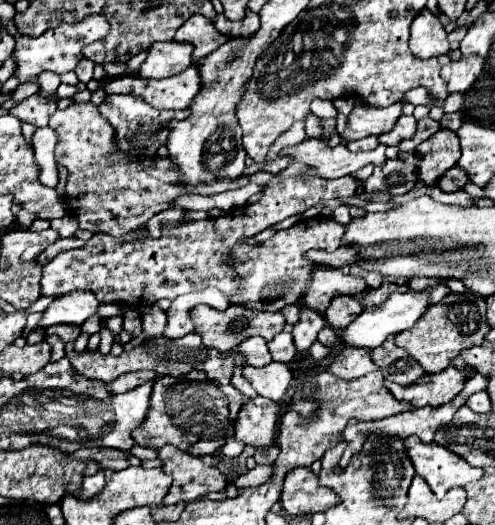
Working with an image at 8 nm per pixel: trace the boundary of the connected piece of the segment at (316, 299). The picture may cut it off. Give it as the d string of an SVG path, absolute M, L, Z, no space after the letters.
M319 268L313 274L311 288L307 296L303 298L303 306L317 310L319 314L325 314L329 308L329 302L341 294L345 296L357 296L369 290L369 284L363 278L355 278L351 274L343 274L335 268Z

